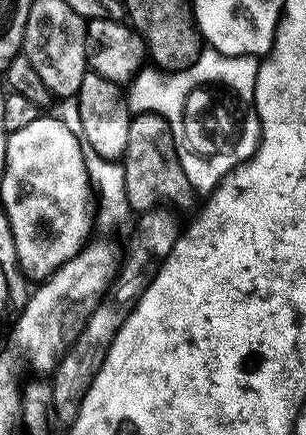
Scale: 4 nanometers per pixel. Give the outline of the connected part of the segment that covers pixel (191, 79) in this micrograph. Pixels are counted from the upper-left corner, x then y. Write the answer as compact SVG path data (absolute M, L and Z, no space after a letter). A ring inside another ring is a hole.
M211 47L205 48L205 50L189 69L182 69L176 73L168 74L148 65L139 71L126 93L131 114L154 113L165 118L168 115L168 111L172 111L172 103L174 101L180 101L184 95L192 97L194 85L200 83L200 81L206 81L206 79L226 79L228 83L238 87L236 97L241 102L251 102L255 93L259 60L255 56L222 55Z

